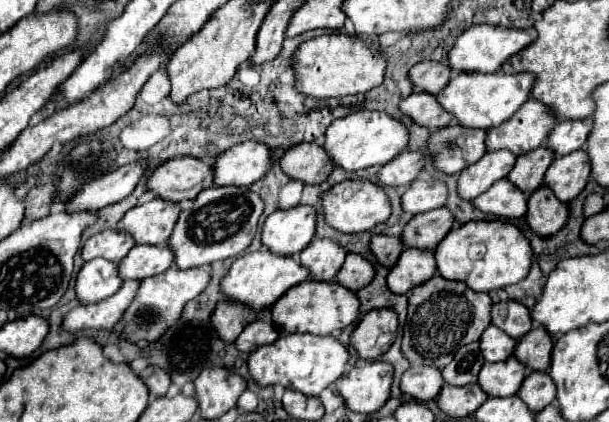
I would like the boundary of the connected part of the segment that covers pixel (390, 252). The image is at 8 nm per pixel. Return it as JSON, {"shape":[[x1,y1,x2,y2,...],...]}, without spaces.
{"shape":[[373,235,371,239,371,249,377,255,379,263,393,267,401,255,401,251,405,249,403,239,399,235]]}

